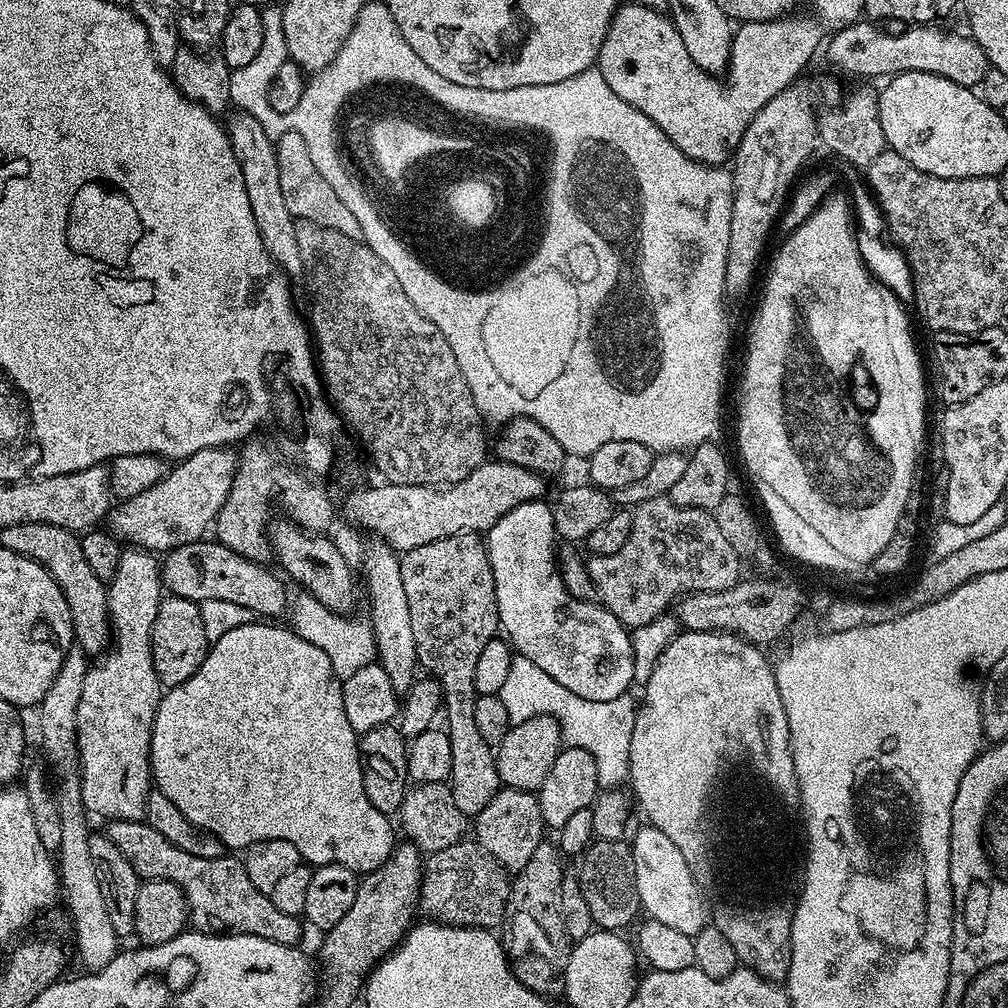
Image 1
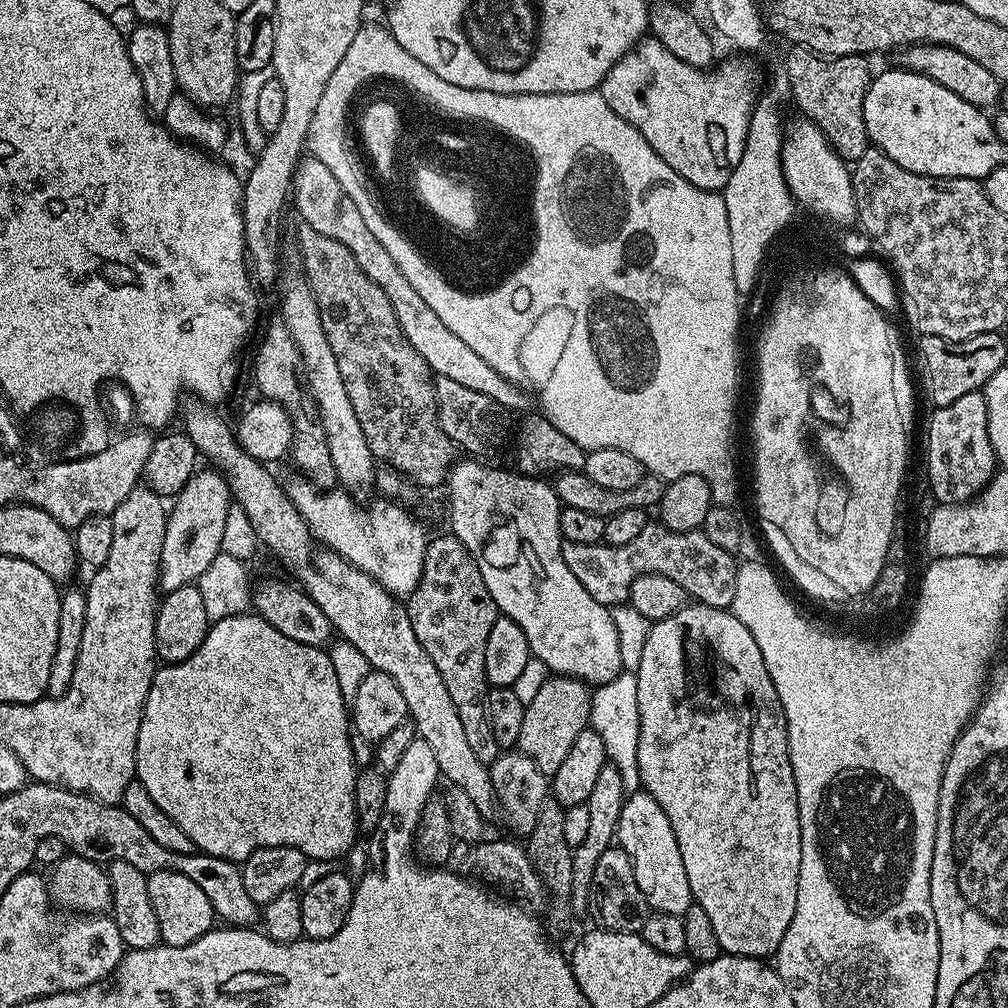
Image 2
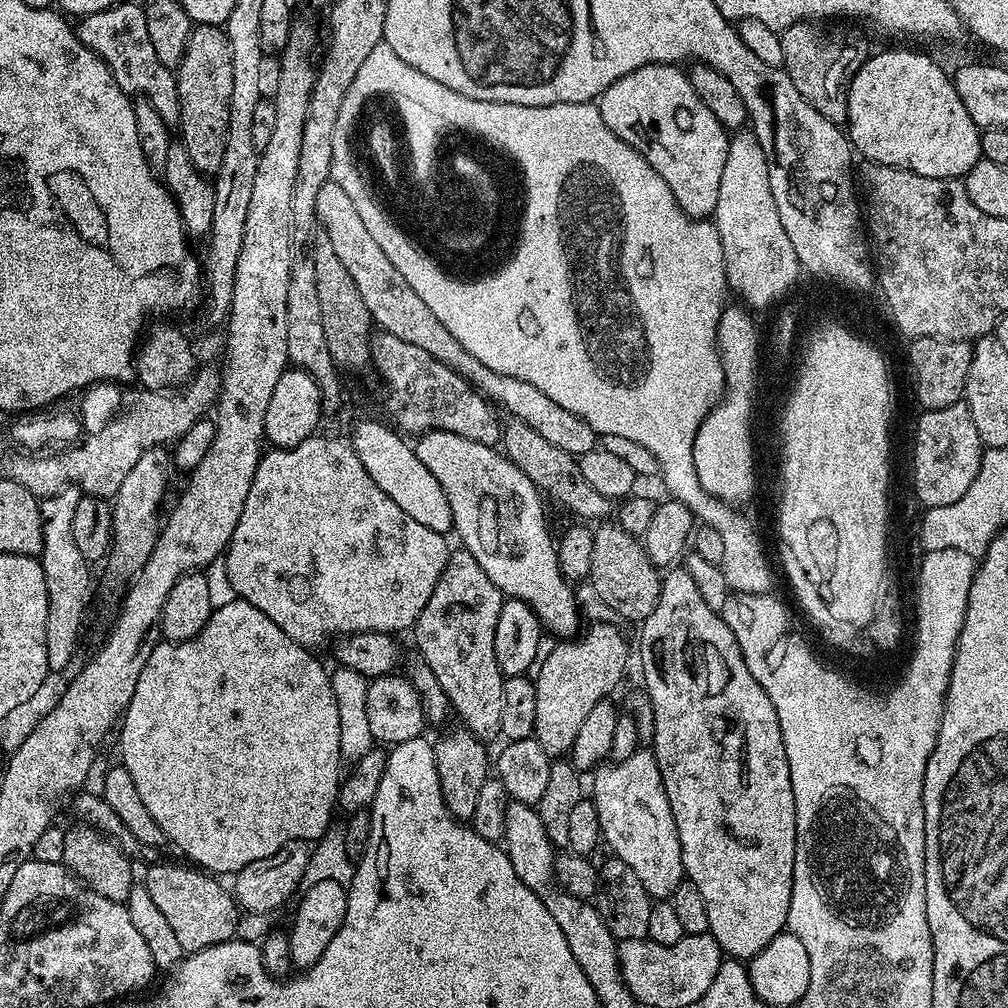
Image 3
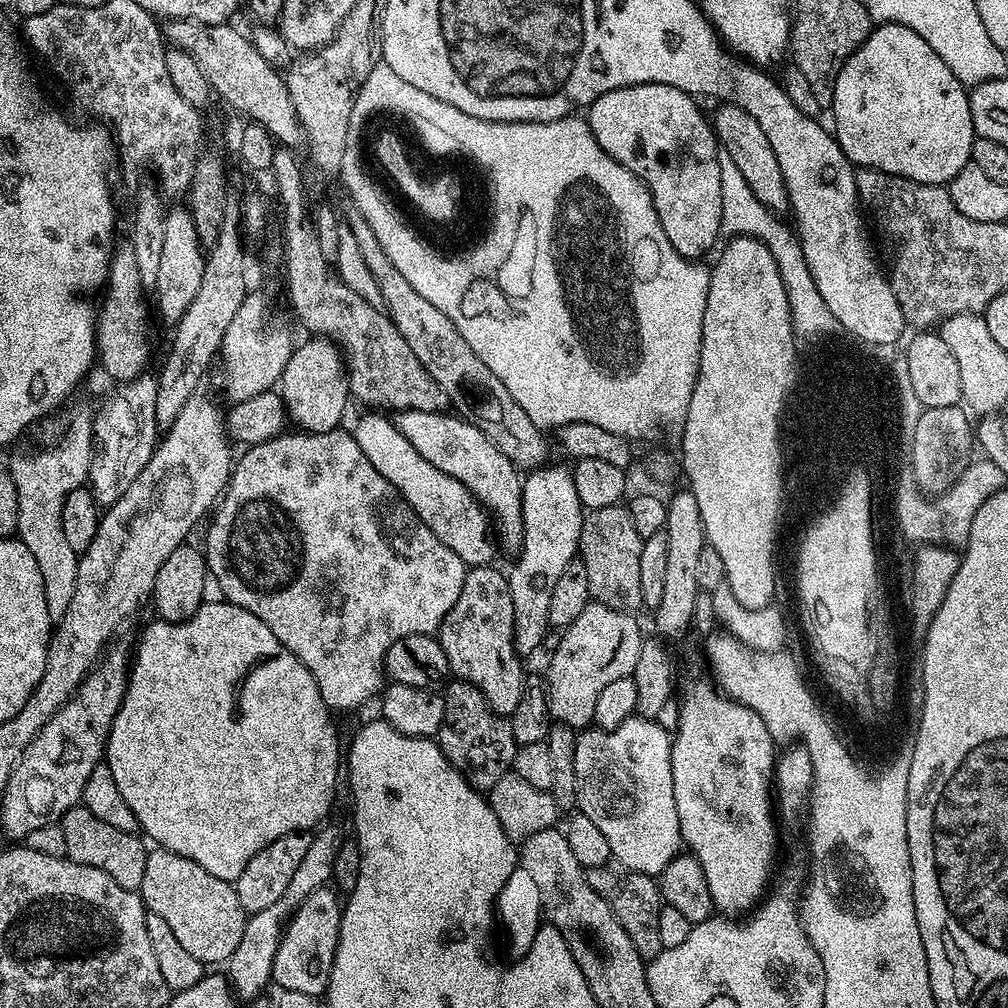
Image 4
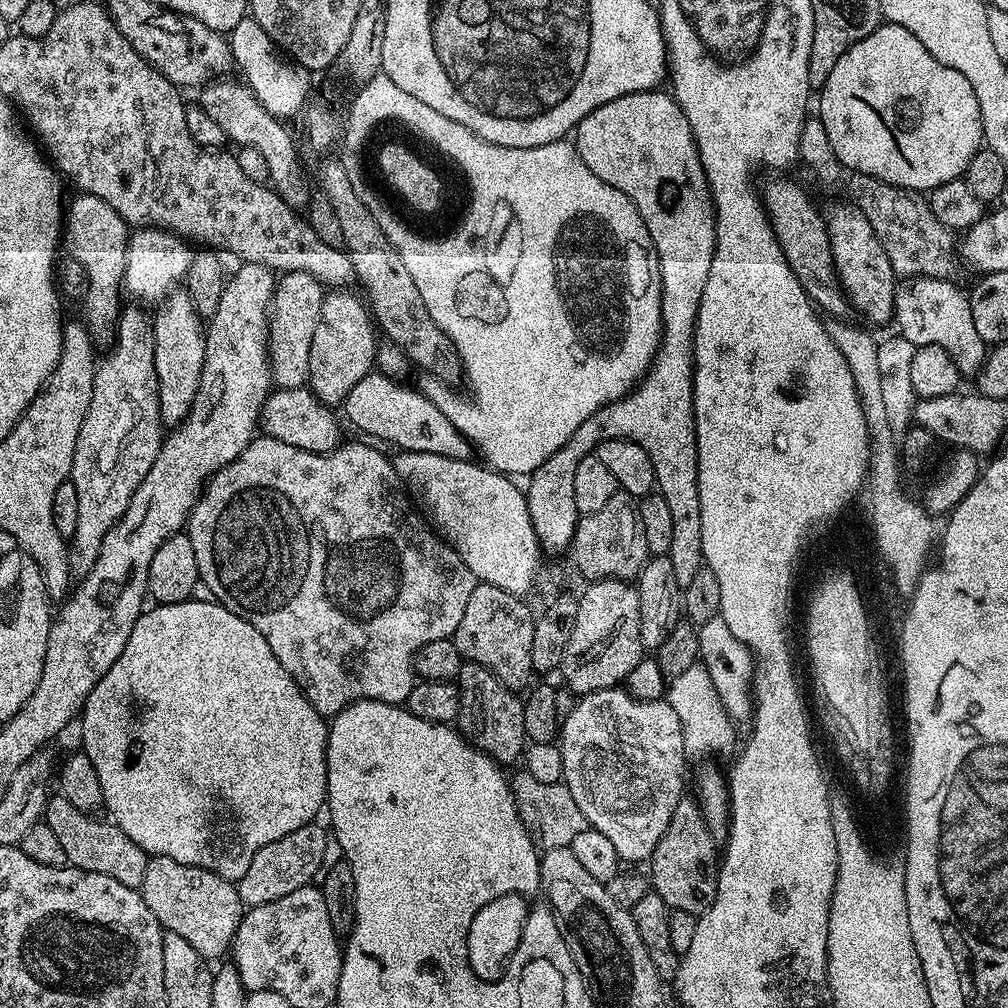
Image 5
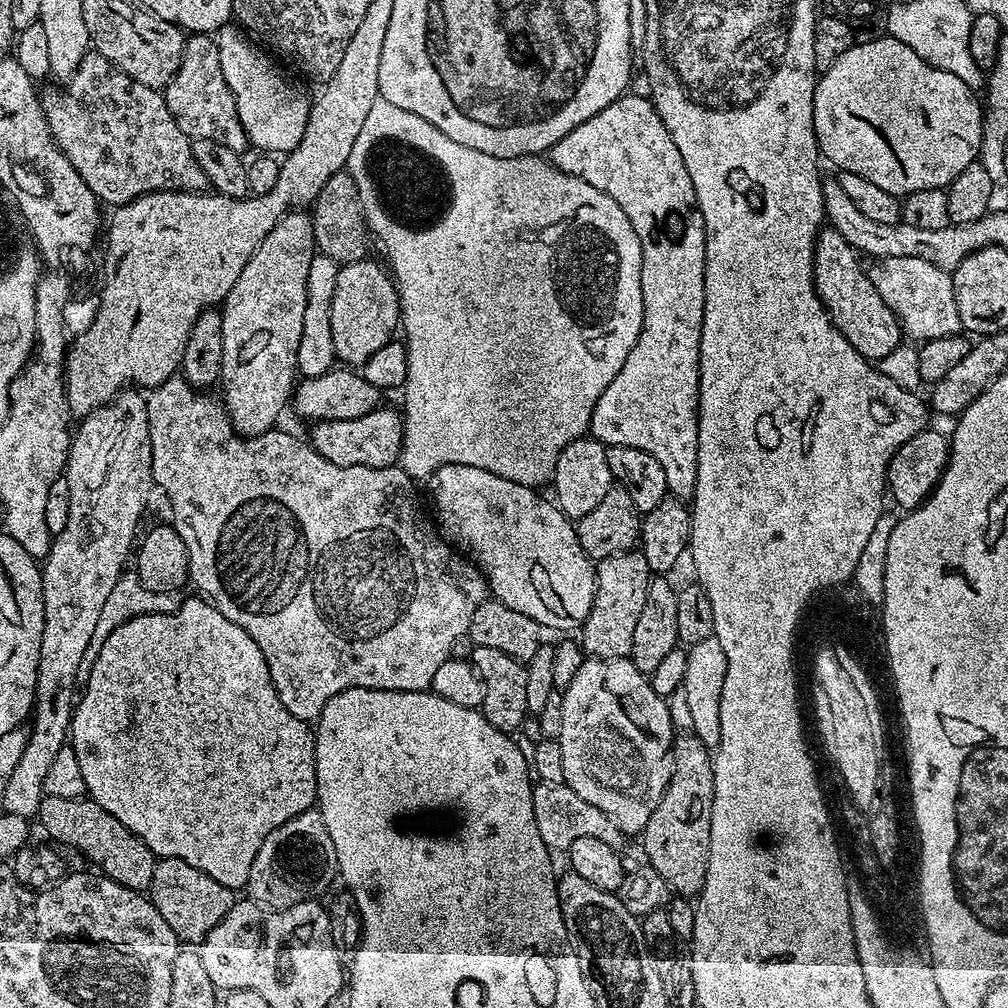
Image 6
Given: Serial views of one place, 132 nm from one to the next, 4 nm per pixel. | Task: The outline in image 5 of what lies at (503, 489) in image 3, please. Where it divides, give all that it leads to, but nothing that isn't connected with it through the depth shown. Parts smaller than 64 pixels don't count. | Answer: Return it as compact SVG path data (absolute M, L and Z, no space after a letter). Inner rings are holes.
M379 370L369 372L366 378L362 378L362 382L358 382L354 386L354 390L350 390L350 394L346 394L343 407L353 408L356 412L364 412L364 420L368 423L368 428L372 432L380 432L380 436L388 444L393 444L393 449L401 452L425 452L426 454L442 454L446 458L454 458L455 460L472 460L474 456L473 445L468 441L461 432L454 426L454 422L450 422L450 418L446 418L446 414L442 414L442 410L438 410L438 406L434 406L431 395L423 396L420 392L415 392L412 388L407 388L404 382L391 376L384 375Z

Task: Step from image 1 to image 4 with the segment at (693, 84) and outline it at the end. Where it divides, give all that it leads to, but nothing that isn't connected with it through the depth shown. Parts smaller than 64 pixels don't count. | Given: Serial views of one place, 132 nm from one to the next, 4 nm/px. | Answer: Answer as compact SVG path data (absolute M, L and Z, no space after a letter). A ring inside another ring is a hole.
M635 84L629 88L610 90L602 94L586 109L586 119L598 146L610 154L626 170L630 170L650 190L658 222L666 230L666 238L687 260L695 261L703 252L717 247L716 239L722 233L722 178L718 166L718 147L716 133L707 115L700 113L700 108L693 97L682 90L665 84Z

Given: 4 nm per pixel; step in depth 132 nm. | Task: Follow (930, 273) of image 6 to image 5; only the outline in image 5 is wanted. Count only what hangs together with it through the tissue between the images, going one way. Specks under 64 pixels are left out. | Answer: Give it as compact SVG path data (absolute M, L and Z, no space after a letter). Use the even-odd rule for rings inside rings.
M912 278L901 283L896 290L896 311L894 324L897 324L899 335L904 336L915 346L921 344L937 344L954 358L961 377L972 378L984 364L986 345L982 338L978 338L978 330L974 327L974 314L970 314L970 299L953 281L948 278Z

